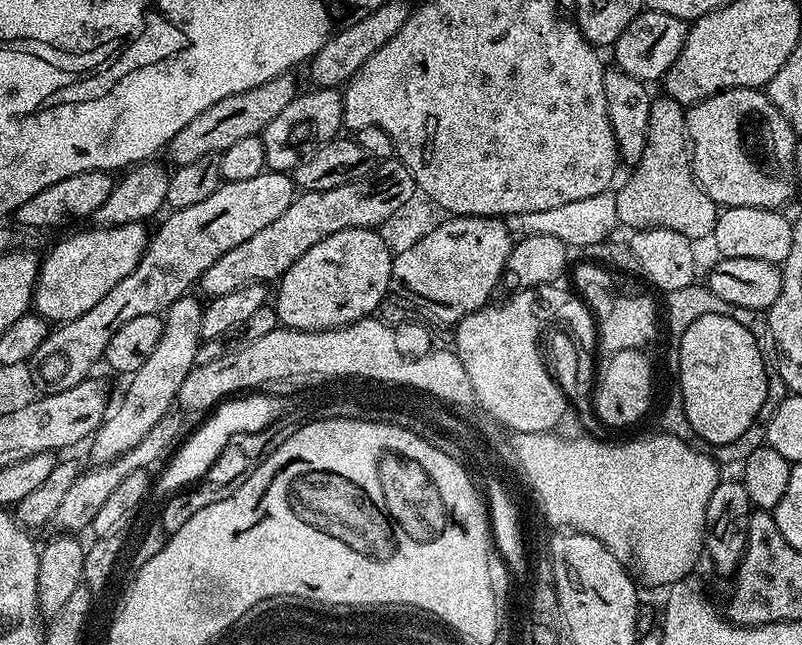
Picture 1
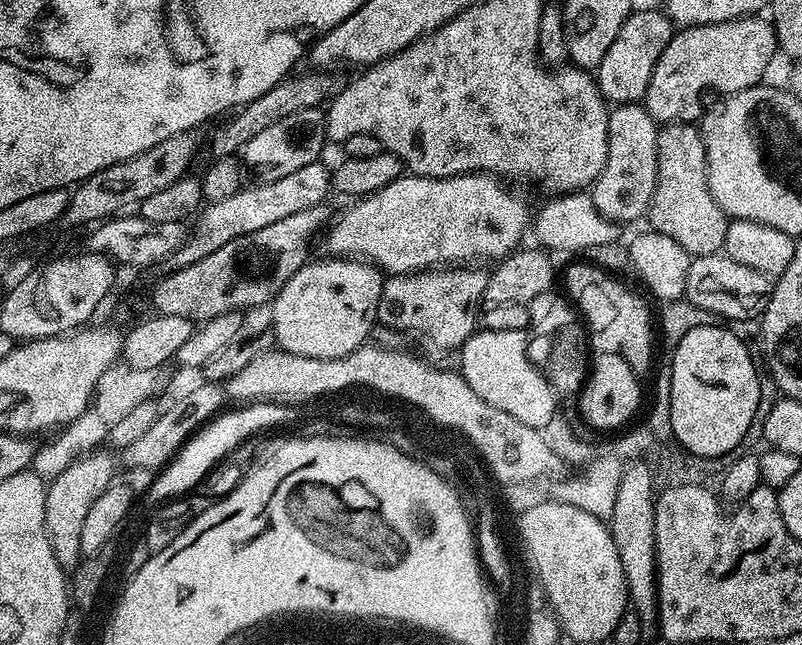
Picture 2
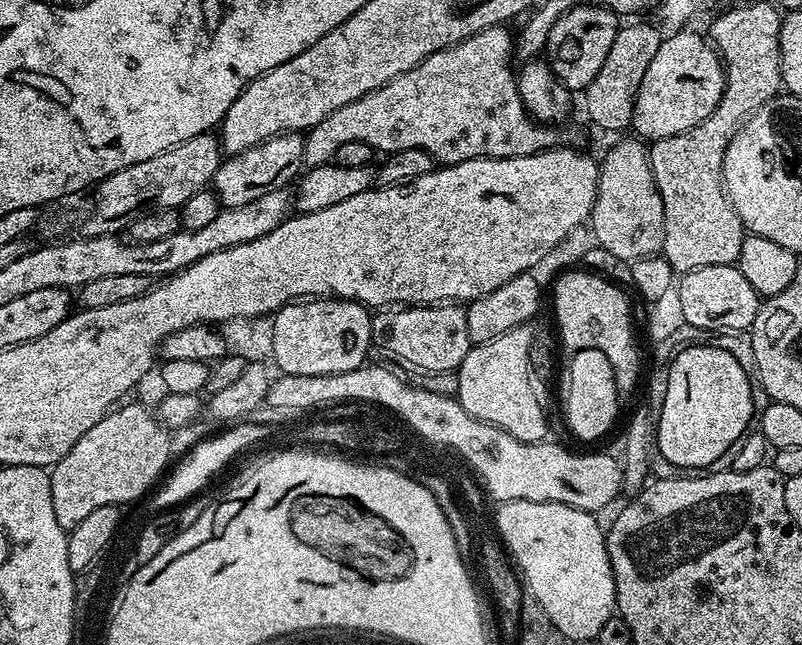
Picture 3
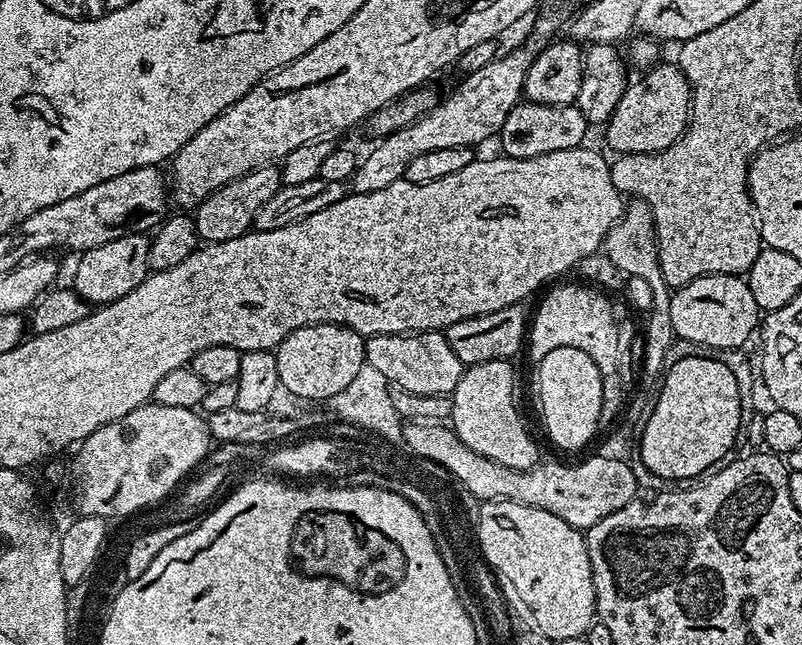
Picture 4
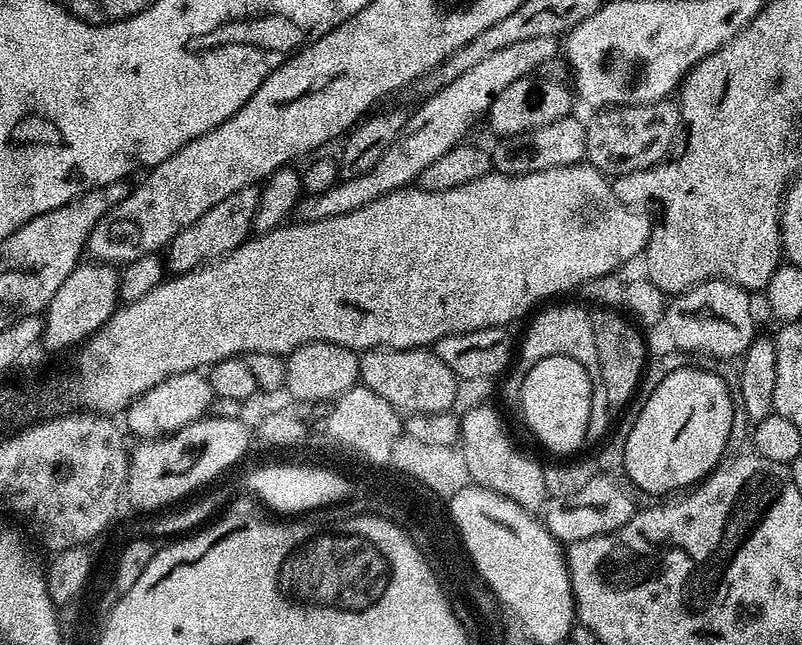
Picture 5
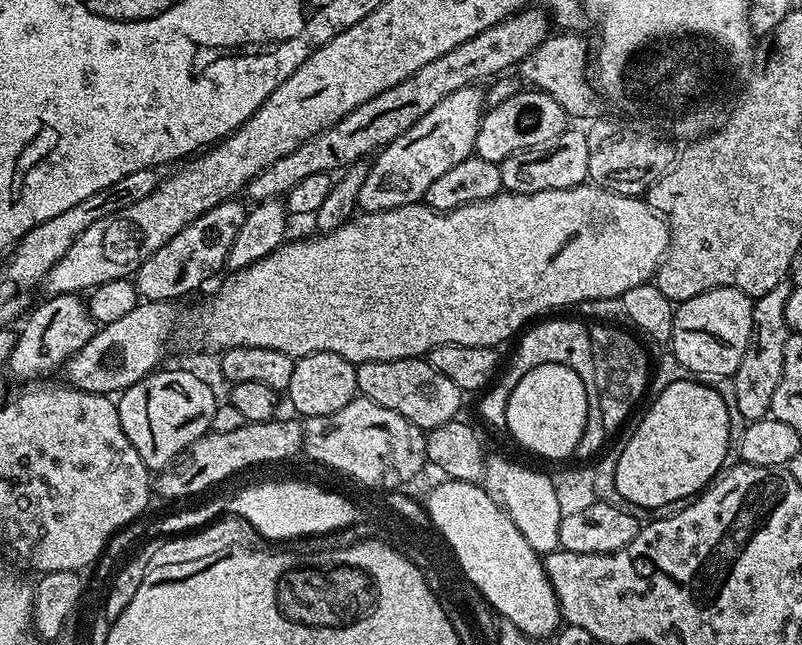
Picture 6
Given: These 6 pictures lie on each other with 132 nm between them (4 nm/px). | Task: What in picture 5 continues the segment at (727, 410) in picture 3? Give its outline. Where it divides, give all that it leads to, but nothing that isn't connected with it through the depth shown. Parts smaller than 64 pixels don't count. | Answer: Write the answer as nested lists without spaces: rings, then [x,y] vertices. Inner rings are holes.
[[[673,367],[671,372],[662,378],[657,389],[650,394],[650,398],[647,398],[638,414],[634,430],[626,439],[623,475],[629,476],[633,486],[644,492],[679,493],[703,481],[708,473],[725,459],[724,451],[727,450],[728,439],[732,436],[732,419],[736,416],[735,410],[732,409],[732,400],[734,404],[733,389],[732,392],[728,389],[727,382],[718,373],[707,372],[704,368]]]

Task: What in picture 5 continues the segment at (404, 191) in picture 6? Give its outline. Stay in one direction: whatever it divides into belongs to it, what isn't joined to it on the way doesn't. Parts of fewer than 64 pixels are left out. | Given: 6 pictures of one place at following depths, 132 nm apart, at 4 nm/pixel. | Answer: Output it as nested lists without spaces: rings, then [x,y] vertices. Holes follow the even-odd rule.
[[[554,36],[526,38],[526,42],[514,42],[514,46],[506,46],[490,54],[490,58],[482,58],[478,66],[470,66],[466,74],[454,78],[454,82],[437,90],[433,96],[427,97],[421,103],[424,105],[416,113],[413,111],[409,115],[408,124],[401,130],[400,136],[382,154],[377,164],[370,167],[370,170],[341,179],[323,194],[301,195],[299,202],[296,203],[295,219],[303,222],[334,218],[338,214],[350,214],[350,210],[362,210],[362,206],[394,190],[415,185],[422,170],[426,170],[430,162],[442,158],[442,154],[446,154],[467,137],[464,135],[471,130],[472,123],[487,113],[494,98],[502,94],[502,90],[506,90],[510,82],[518,82],[523,76],[531,76],[537,70],[543,69],[540,67],[550,63],[555,58],[556,52],[558,56],[561,48],[561,41]]]

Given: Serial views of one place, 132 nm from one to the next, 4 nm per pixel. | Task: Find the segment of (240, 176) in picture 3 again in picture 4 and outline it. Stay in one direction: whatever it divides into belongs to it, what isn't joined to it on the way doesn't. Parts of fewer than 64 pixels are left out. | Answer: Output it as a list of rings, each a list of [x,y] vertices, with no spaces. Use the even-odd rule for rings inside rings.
[[[275,163],[263,164],[242,178],[226,182],[195,208],[196,233],[200,235],[201,241],[209,244],[221,244],[230,238],[246,234],[255,225],[258,210],[262,210],[262,206],[266,206],[266,202],[274,198],[280,187],[282,187],[280,170]]]

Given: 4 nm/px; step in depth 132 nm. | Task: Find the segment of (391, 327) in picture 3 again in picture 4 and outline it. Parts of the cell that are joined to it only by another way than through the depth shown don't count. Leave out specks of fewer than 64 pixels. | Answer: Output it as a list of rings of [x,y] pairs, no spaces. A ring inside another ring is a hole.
[[[443,331],[438,332],[413,332],[399,336],[398,334],[378,334],[369,336],[364,342],[364,359],[374,366],[390,385],[397,384],[410,394],[423,396],[446,396],[453,392],[462,378],[466,365],[460,361],[458,354],[450,350],[450,342],[444,337]]]

